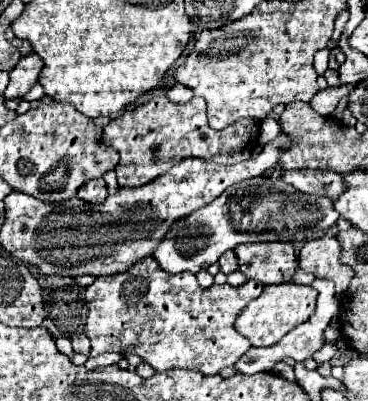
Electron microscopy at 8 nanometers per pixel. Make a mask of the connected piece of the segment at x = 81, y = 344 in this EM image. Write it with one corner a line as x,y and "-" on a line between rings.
85,334
73,336
73,340
71,340
71,342
73,342
73,348
75,348
75,352
89,356
89,352
91,352
91,344
89,344
89,338
87,338

